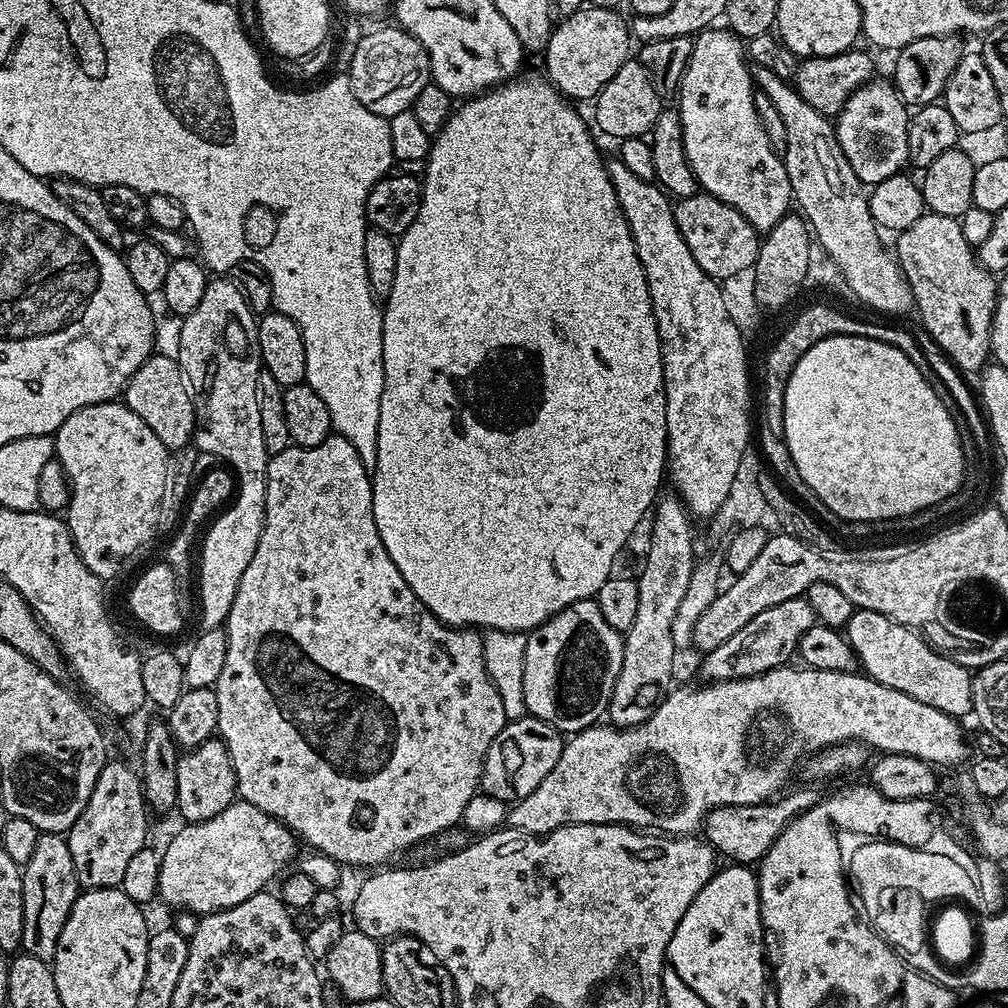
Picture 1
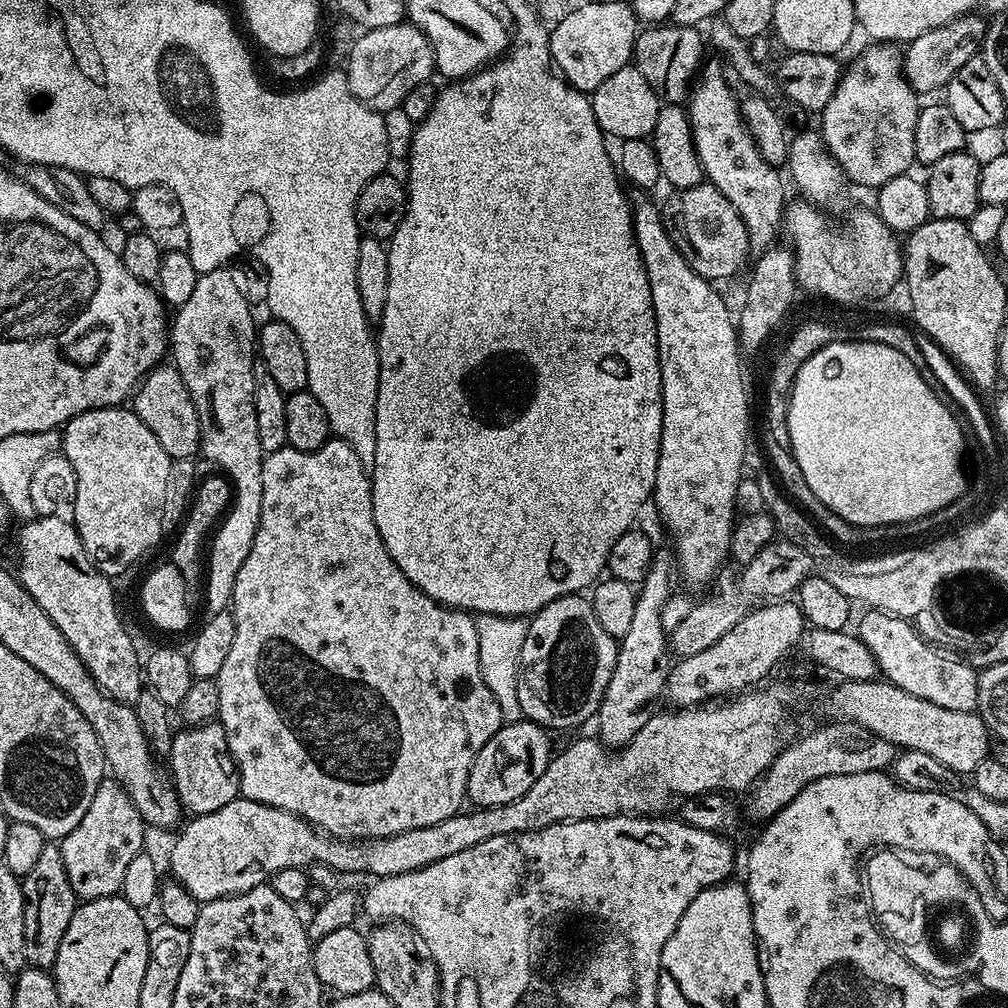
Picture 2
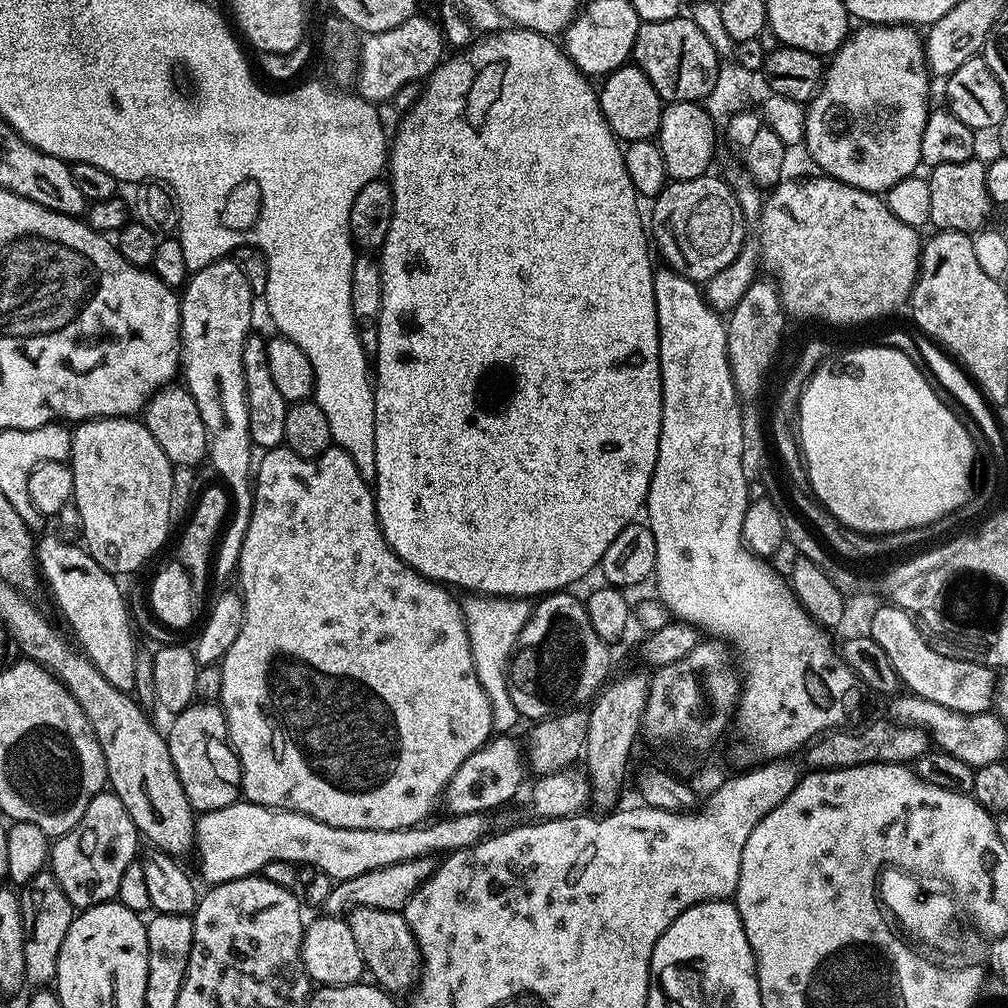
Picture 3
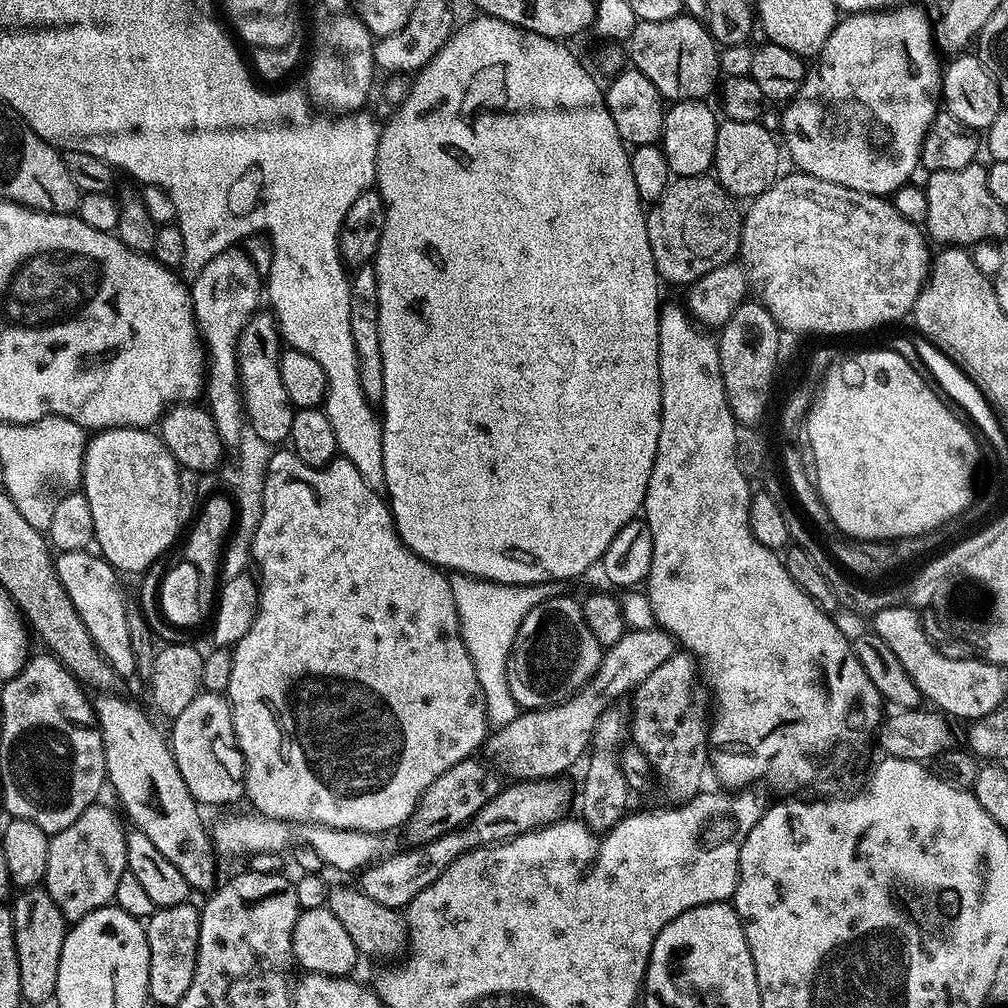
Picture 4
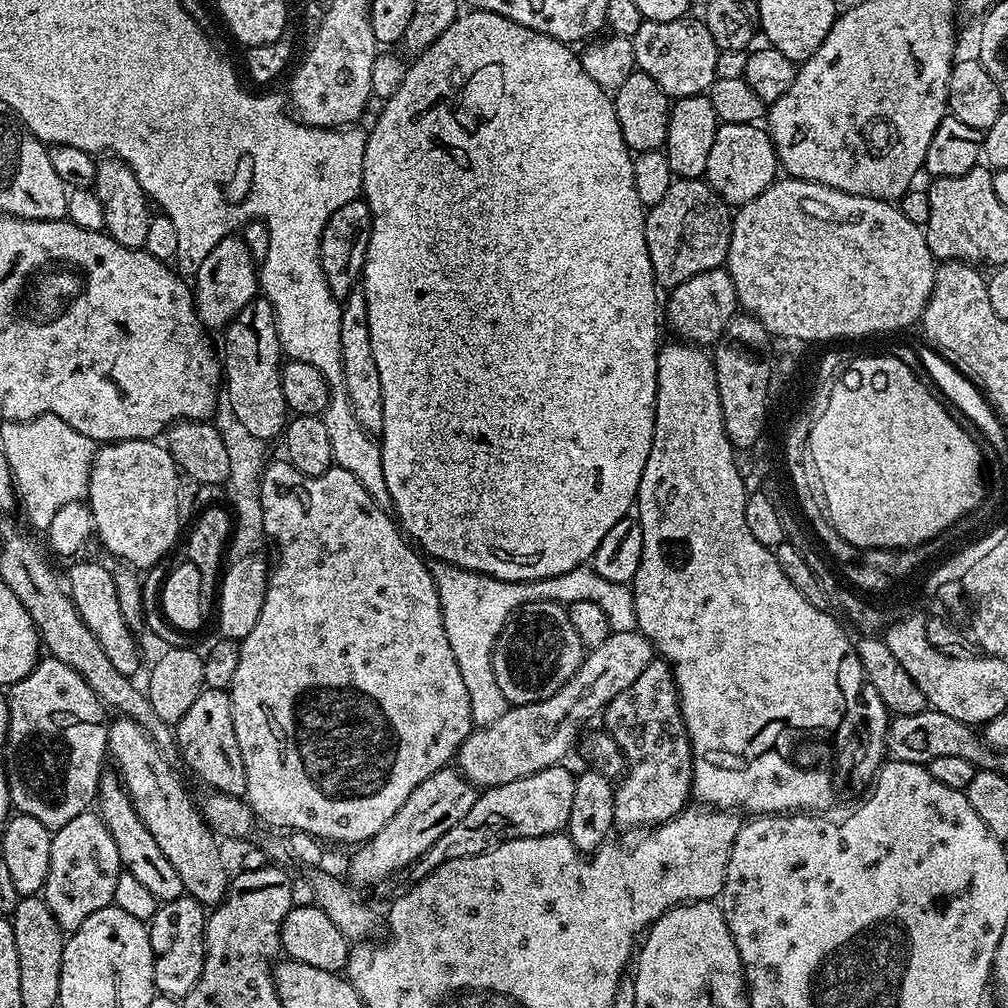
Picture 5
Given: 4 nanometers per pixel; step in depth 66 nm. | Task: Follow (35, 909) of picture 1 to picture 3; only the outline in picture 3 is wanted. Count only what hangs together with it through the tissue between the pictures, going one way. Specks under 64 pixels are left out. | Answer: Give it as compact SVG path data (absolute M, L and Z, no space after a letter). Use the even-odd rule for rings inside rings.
M41 870L23 889L22 904L25 909L36 908L36 917L30 920L24 938L24 978L32 986L48 986L56 979L58 970L58 950L70 930L74 909L70 898L60 888L51 871Z

